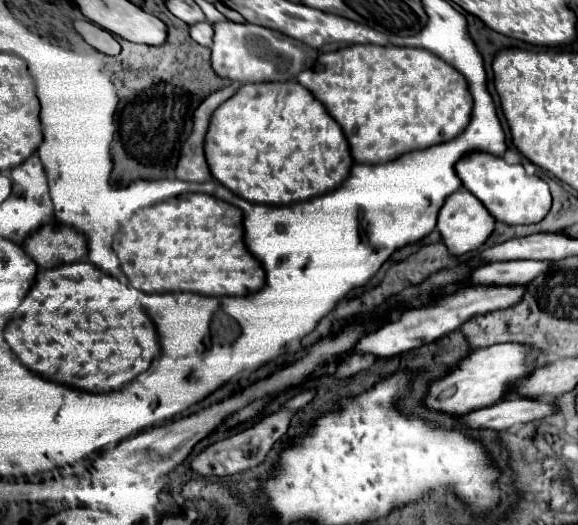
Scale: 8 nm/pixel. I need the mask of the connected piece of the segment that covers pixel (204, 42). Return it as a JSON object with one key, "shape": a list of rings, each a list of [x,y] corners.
{"shape":[[[198,22],[194,26],[190,26],[190,36],[194,42],[198,42],[200,46],[212,46],[212,36],[214,30],[208,22]]]}

